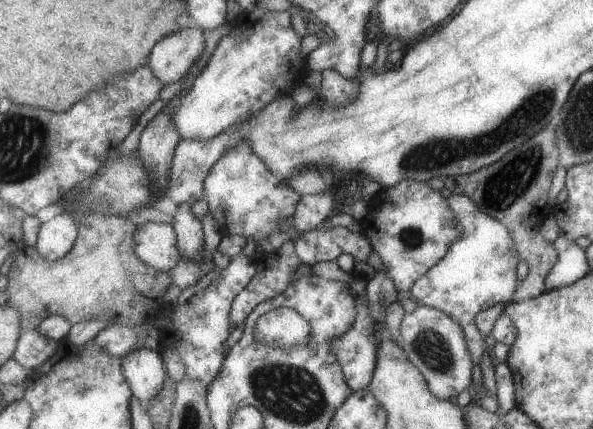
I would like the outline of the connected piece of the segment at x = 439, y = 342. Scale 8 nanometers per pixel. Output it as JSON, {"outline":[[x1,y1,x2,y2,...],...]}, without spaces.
{"outline":[[418,304,413,312,402,316,399,330,401,348,409,362,423,375,433,396,449,400,463,390,471,390,474,364,466,347,464,332,456,320,433,307]]}

